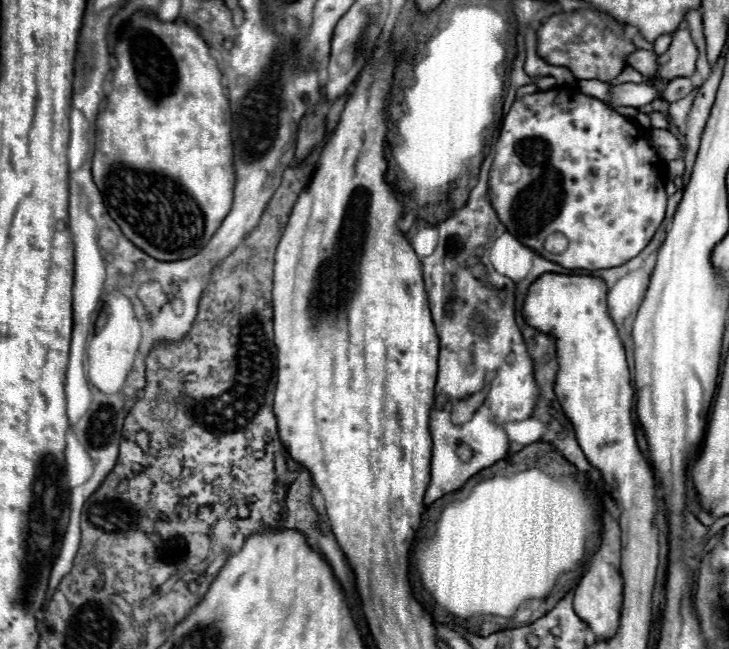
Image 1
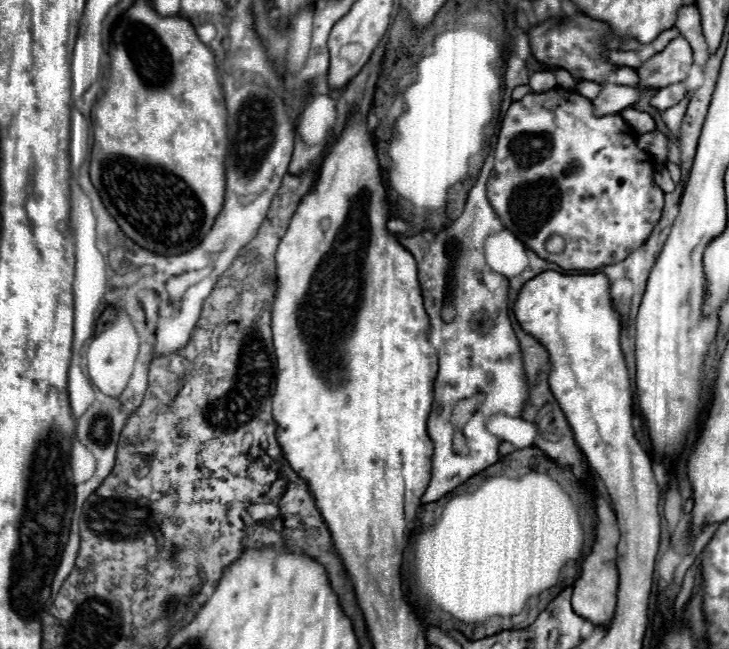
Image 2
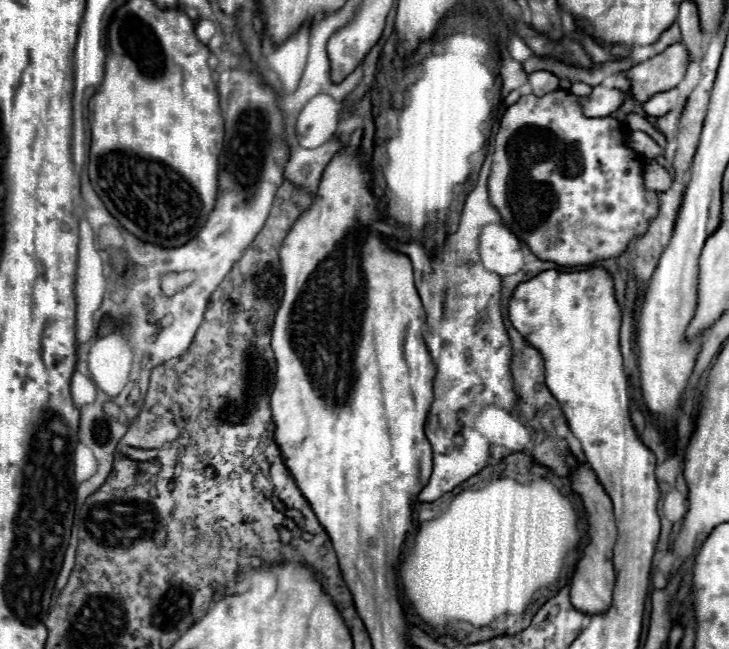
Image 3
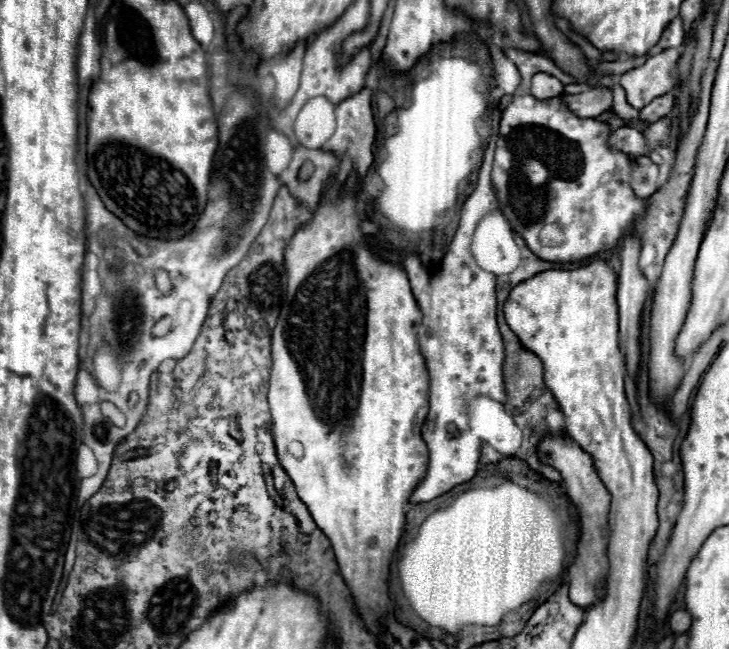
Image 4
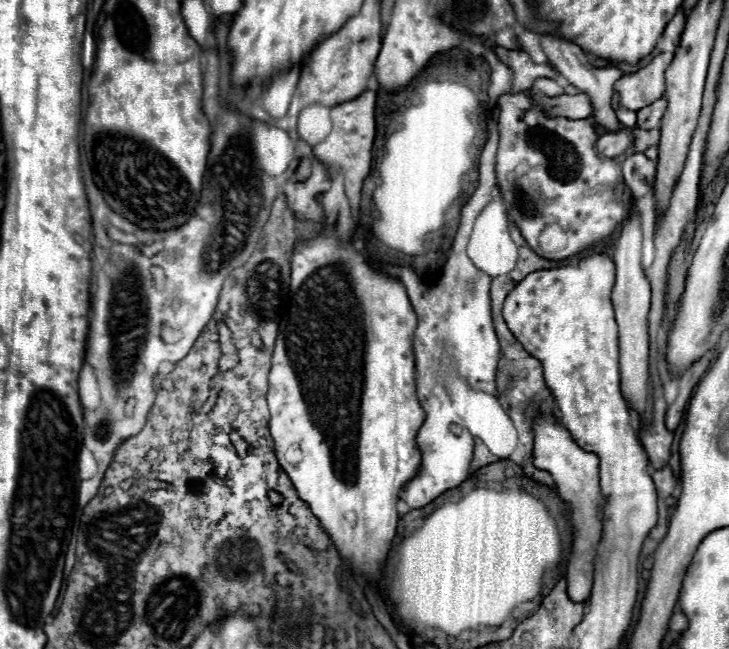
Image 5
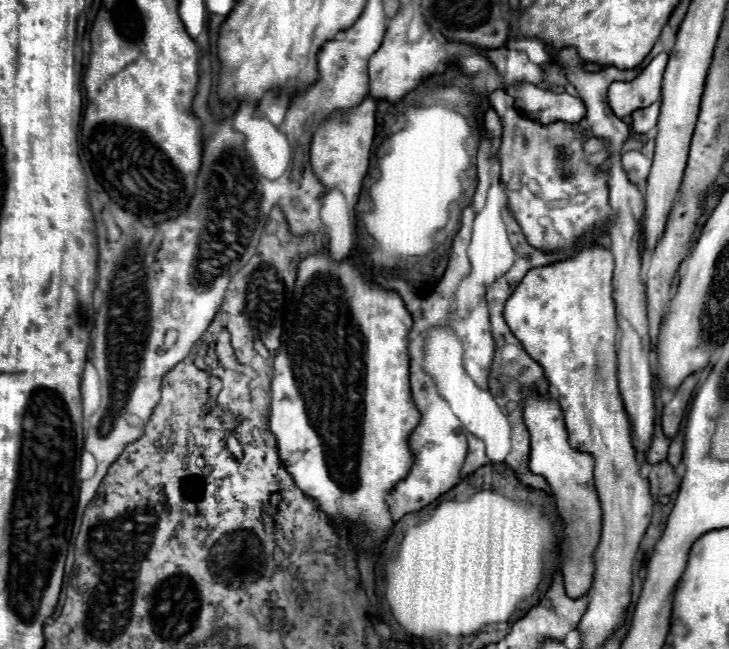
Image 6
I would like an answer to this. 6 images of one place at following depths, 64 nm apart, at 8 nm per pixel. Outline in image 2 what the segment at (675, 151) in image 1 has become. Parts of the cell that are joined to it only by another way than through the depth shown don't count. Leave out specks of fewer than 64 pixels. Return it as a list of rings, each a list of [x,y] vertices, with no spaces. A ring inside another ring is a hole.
[[[656,130],[656,132],[650,132],[650,134],[638,134],[636,142],[638,142],[638,148],[642,148],[644,152],[648,152],[652,156],[652,160],[656,160],[656,162],[666,160],[670,140],[662,132]]]

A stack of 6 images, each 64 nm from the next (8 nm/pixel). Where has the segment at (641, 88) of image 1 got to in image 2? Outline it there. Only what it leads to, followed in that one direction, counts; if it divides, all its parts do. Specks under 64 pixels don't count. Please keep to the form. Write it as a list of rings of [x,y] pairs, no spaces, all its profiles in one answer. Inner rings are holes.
[[[604,84],[600,94],[592,100],[596,116],[606,116],[606,114],[616,114],[624,110],[626,106],[638,102],[642,98],[642,90],[636,86],[612,86]]]

